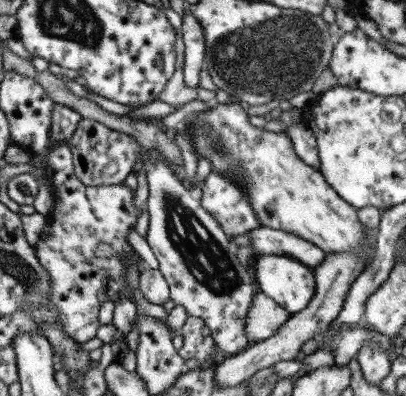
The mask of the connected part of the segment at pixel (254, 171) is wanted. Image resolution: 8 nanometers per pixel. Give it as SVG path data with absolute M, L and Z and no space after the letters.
M230 102L230 103L218 103L208 104L207 109L199 112L190 112L183 117L184 123L190 125L190 135L192 135L192 146L197 154L197 158L207 158L210 161L210 170L211 172L219 172L223 174L226 178L229 178L236 186L239 186L242 189L242 192L246 195L248 202L250 203L250 208L254 213L254 216L258 219L260 226L272 228L274 230L280 230L282 232L287 232L288 234L295 234L302 238L302 240L310 241L312 244L321 248L325 253L331 252L342 252L350 251L354 253L357 257L362 255L365 258L364 266L370 264L371 258L373 257L373 246L367 244L365 240L365 234L363 234L363 225L356 219L355 208L352 208L347 202L344 202L337 194L334 192L334 189L324 180L324 177L321 175L319 170L316 170L314 167L304 164L293 151L293 146L291 141L288 139L284 133L272 133L264 128L255 128L248 123L248 115L242 103Z

